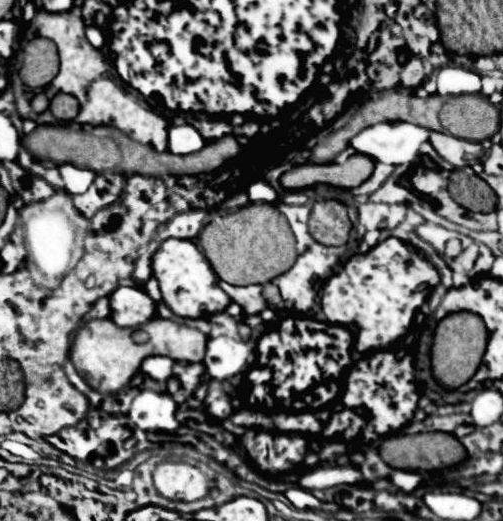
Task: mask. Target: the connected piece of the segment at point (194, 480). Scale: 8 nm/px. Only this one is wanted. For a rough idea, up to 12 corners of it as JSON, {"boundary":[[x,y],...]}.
{"boundary":[[186,463],[154,469],[158,493],[174,501],[208,495],[208,477]]}

